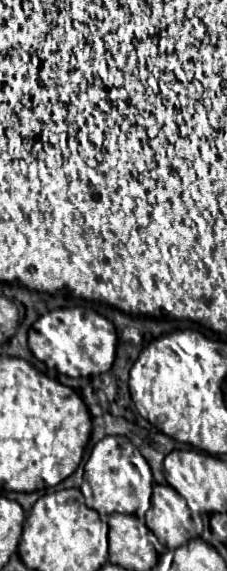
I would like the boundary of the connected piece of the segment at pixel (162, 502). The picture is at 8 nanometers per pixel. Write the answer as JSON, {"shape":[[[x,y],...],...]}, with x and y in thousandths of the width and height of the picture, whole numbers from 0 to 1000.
{"shape":[[[683,848],[665,869],[665,890],[639,900],[639,916],[692,946],[744,963],[789,960],[841,942],[841,900],[815,872],[753,851]]]}

